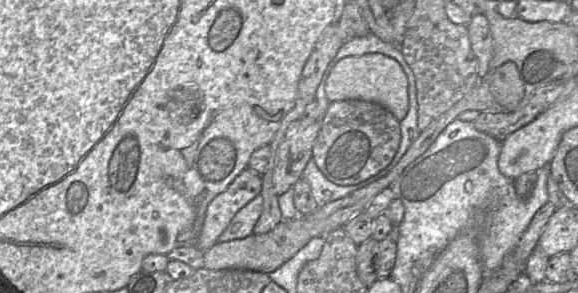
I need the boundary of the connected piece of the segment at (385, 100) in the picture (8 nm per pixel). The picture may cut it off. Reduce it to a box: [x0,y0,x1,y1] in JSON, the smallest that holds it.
[325,53,409,121]

